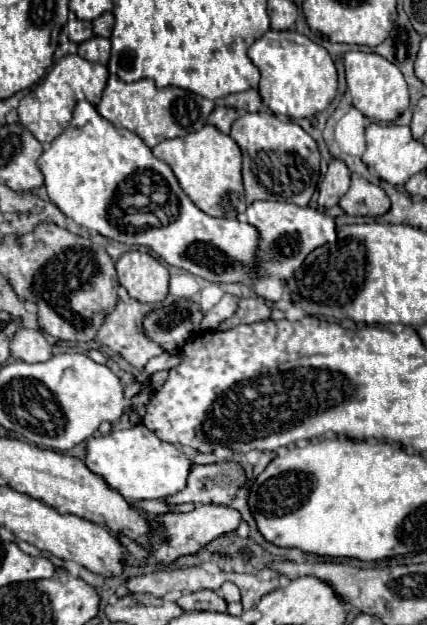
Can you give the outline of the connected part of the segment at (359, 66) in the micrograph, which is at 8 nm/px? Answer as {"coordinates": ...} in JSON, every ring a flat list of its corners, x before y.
{"coordinates":[[351,50,345,54,345,72,347,72,347,90,353,98,353,106,359,108,367,118,379,122,393,122,409,108,409,92,407,82,401,70,373,52]]}

